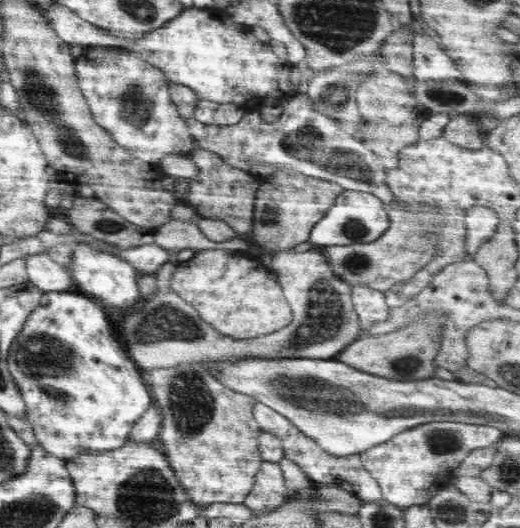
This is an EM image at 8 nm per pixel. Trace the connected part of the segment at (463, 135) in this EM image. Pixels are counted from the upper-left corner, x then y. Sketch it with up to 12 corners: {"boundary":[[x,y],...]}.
{"boundary":[[469,115],[449,120],[442,134],[469,151],[485,147]]}

